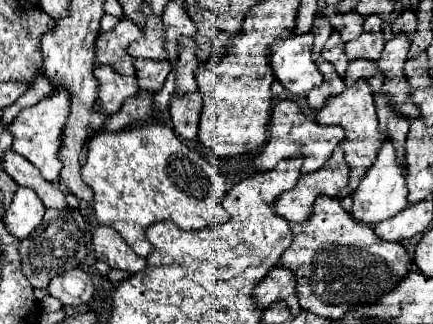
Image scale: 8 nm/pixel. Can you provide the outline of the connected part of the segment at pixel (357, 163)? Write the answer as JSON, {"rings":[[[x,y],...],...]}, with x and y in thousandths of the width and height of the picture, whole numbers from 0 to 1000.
{"rings":[[[827,250],[813,269],[794,275],[794,287],[758,306],[758,318],[730,349],[730,373],[739,386],[785,386],[799,404],[799,429],[790,435],[790,454],[799,466],[799,503],[808,515],[808,559],[799,577],[785,583],[781,614],[813,602],[836,540],[845,540],[845,528],[859,515],[873,478],[873,454],[887,435],[887,417],[873,404],[873,361],[868,361],[868,330],[864,330],[864,299],[859,299],[855,269],[841,250]]]}

